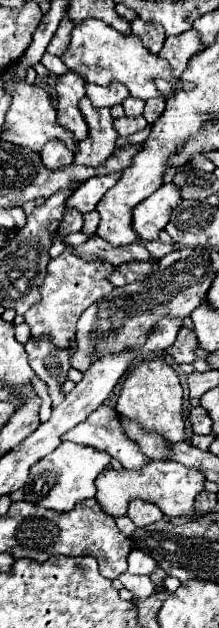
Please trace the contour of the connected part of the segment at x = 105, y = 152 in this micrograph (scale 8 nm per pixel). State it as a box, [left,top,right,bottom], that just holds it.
[75,98,117,166]

